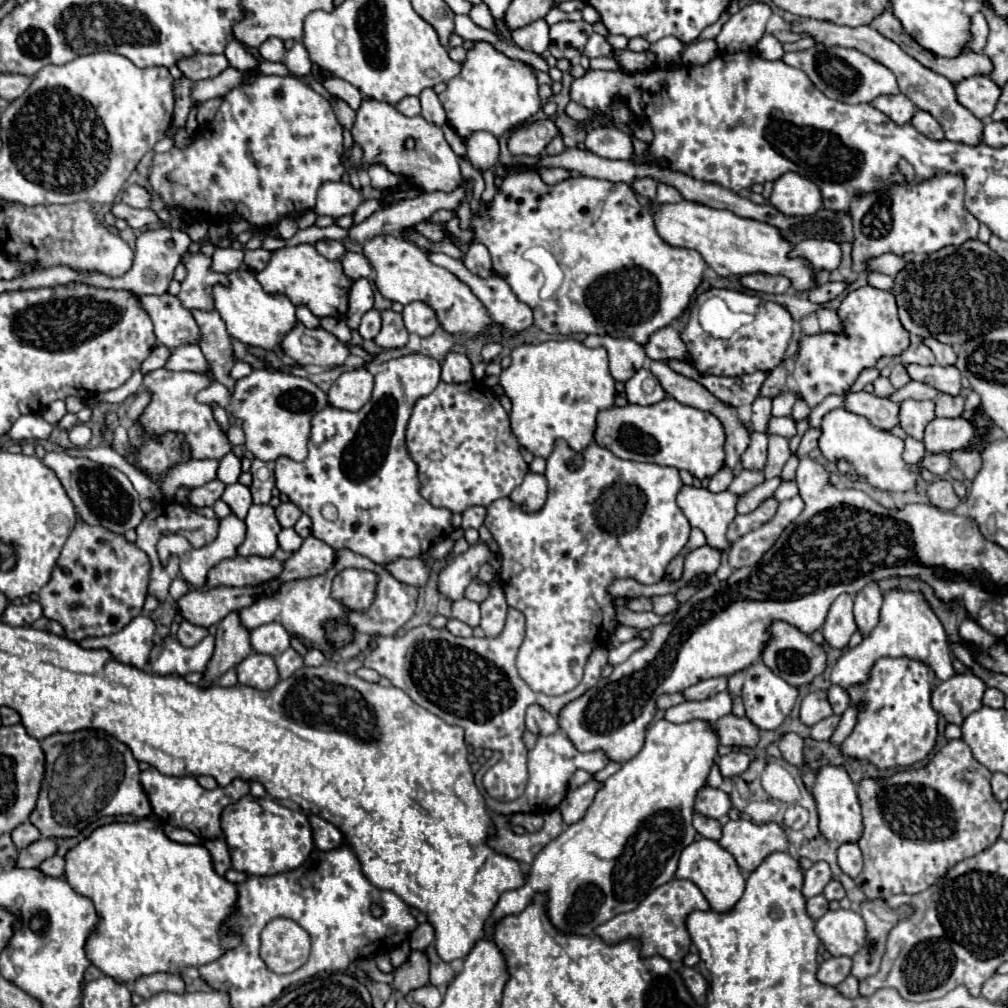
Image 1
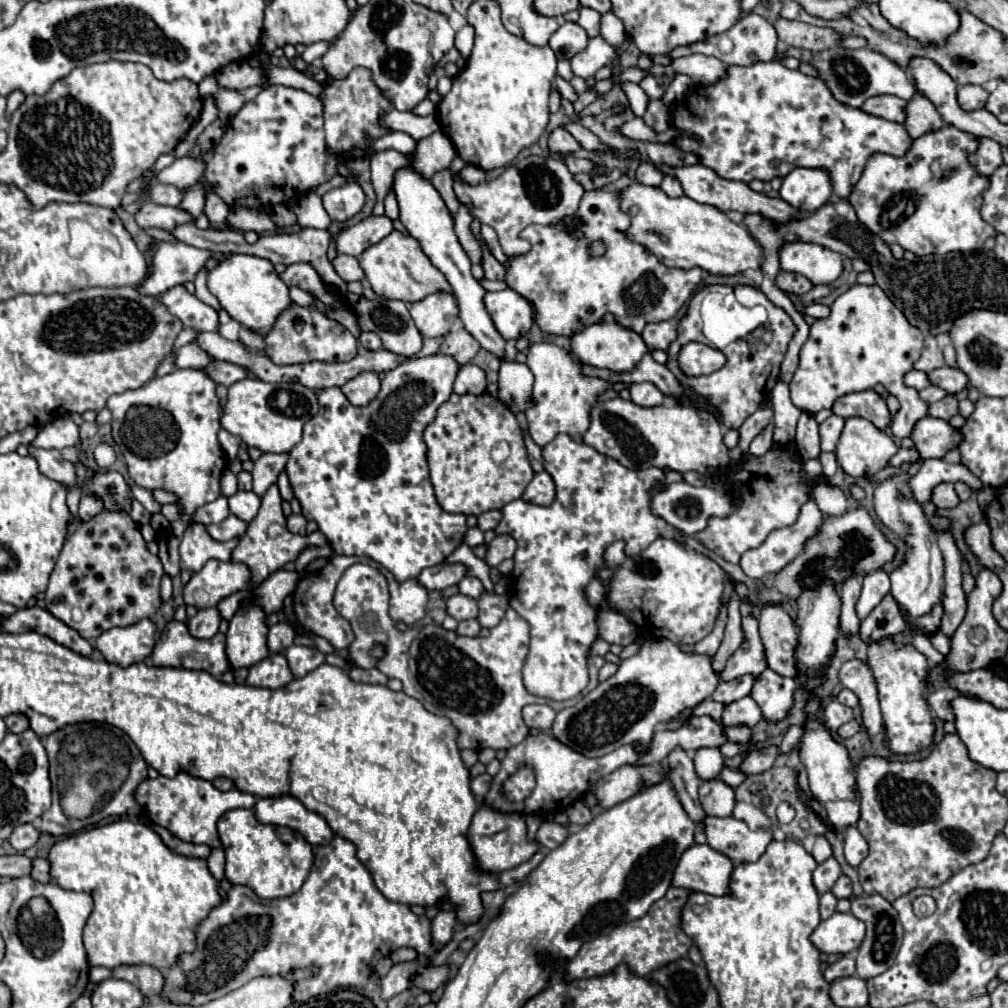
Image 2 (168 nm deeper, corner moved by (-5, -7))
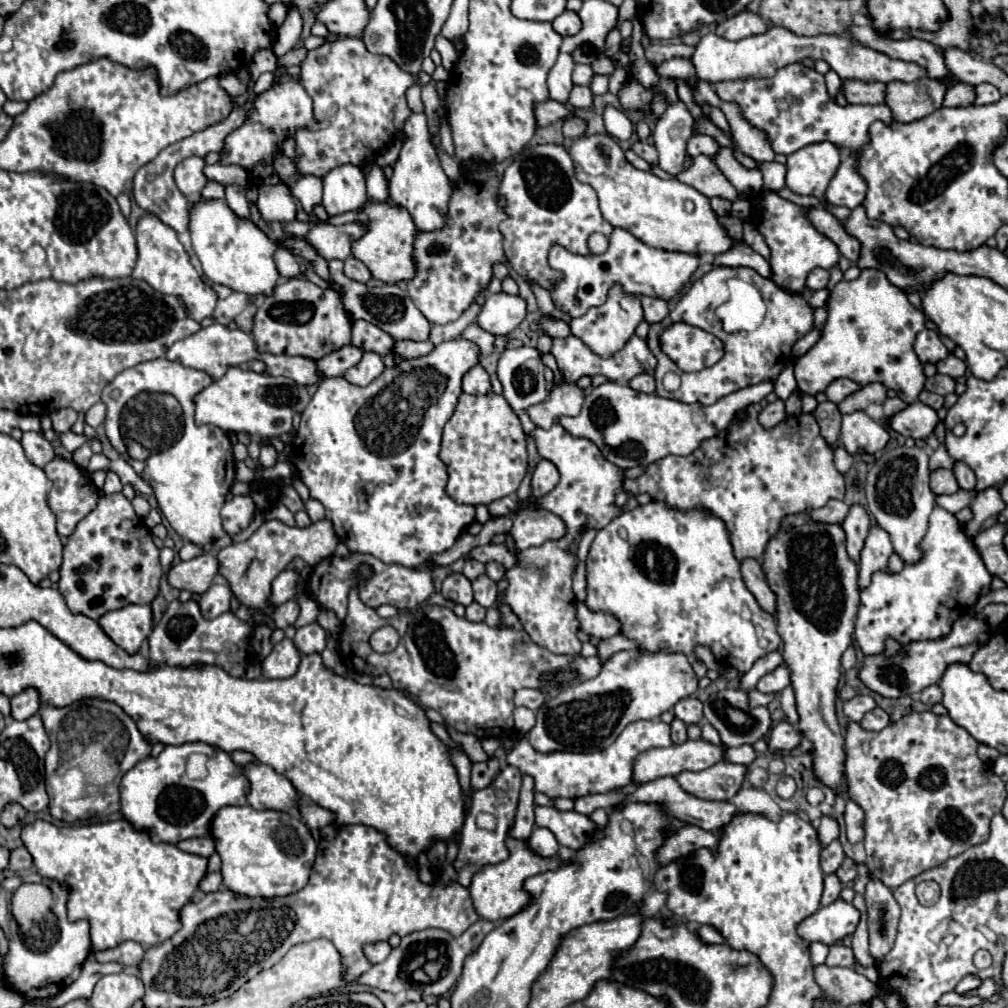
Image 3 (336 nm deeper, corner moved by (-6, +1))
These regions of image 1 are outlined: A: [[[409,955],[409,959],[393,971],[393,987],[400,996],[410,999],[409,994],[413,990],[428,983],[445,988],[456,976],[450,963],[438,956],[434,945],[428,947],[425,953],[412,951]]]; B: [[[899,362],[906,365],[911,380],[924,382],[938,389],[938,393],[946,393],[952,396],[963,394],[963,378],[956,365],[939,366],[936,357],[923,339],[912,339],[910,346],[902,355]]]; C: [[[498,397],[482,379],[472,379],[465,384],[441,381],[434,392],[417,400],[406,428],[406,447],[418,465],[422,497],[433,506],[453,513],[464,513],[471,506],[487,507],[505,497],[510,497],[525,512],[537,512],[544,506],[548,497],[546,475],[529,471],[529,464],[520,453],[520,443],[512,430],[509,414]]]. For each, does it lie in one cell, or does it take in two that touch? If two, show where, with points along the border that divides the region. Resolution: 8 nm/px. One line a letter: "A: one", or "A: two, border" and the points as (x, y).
A: two, border (425, 953), (428, 957), (429, 982)
B: two, border (936, 363), (927, 365), (908, 363), (906, 365)
C: two, border (528, 470), (520, 483), (509, 496)

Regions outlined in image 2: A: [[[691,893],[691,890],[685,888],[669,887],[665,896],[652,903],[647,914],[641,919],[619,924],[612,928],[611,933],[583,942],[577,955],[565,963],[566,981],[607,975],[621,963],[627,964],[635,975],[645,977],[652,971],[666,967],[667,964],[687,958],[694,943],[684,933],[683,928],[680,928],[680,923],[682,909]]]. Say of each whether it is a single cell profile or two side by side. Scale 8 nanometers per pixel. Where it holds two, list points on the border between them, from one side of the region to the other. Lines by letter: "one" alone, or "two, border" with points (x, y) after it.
A: one

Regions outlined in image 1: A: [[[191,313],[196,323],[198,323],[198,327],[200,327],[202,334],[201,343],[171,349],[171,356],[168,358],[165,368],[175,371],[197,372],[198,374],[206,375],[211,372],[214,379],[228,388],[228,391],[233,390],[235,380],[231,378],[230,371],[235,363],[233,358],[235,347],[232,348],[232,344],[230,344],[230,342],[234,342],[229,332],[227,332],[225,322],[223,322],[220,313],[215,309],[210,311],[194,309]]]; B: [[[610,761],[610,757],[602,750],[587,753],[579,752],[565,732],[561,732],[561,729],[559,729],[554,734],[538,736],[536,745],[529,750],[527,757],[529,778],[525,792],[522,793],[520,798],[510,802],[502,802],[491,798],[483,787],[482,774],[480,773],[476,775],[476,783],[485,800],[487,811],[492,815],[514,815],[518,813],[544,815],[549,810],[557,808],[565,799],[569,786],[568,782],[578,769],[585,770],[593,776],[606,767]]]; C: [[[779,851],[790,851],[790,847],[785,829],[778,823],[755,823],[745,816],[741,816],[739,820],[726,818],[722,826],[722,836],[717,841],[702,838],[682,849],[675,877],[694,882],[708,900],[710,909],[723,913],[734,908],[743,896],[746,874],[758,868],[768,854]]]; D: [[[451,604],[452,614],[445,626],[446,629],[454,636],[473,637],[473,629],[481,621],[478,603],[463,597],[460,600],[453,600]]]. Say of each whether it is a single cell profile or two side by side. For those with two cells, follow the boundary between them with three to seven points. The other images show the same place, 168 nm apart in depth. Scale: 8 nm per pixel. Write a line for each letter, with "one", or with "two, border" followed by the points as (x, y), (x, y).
A: two, border (197, 344), (208, 361), (211, 371)
B: one
C: two, border (717, 840), (733, 857), (745, 874)
D: two, border (450, 617), (461, 619), (472, 629)

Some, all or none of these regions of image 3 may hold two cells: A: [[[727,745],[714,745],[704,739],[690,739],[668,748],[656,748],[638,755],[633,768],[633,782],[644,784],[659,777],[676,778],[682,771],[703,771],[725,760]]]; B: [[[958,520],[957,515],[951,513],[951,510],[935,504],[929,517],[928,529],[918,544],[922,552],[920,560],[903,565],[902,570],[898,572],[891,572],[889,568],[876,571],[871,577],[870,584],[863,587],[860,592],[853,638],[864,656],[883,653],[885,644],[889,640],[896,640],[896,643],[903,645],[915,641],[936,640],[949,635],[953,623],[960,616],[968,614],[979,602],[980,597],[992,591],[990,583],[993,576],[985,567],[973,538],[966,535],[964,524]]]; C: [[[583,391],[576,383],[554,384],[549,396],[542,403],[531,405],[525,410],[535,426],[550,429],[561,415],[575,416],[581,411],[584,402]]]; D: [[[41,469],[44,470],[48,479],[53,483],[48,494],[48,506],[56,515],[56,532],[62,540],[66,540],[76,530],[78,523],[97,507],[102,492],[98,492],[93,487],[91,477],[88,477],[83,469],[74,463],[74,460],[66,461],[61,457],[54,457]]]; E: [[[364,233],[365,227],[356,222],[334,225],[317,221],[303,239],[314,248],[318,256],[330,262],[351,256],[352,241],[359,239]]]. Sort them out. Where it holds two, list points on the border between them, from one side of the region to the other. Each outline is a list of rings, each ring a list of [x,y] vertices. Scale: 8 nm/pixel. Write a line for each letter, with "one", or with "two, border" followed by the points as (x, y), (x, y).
A: one
B: one
C: one
D: one
E: one

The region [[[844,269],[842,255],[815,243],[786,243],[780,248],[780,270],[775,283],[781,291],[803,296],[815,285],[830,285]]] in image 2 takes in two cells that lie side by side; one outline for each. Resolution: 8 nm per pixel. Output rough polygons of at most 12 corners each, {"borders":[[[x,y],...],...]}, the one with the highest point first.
{"borders":[[[786,243],[780,270],[830,285],[842,255],[815,243]],[[782,270],[775,276],[781,291],[799,296],[814,287],[807,277]]]}

